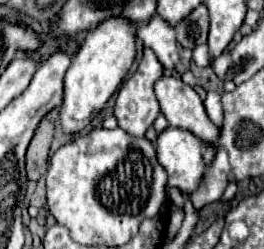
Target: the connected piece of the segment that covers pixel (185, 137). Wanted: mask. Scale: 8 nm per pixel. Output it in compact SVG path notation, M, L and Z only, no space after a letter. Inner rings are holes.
M168 127L158 135L156 151L168 173L168 187L176 187L186 195L196 191L204 175L202 147L202 141L184 129Z

